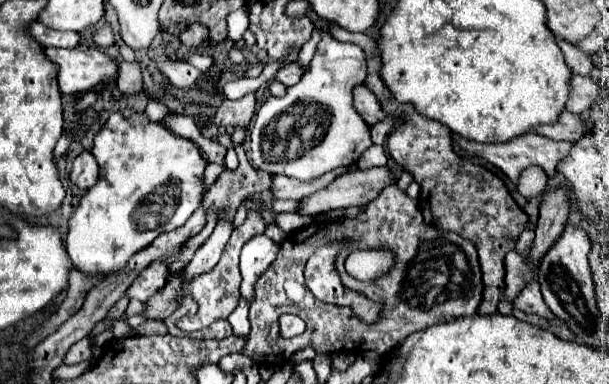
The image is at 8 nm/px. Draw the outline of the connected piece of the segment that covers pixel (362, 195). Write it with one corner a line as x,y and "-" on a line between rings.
373,167
367,171
353,171
337,177
329,187
301,199
299,215
319,215
333,209
345,207
365,207
393,181
387,167

